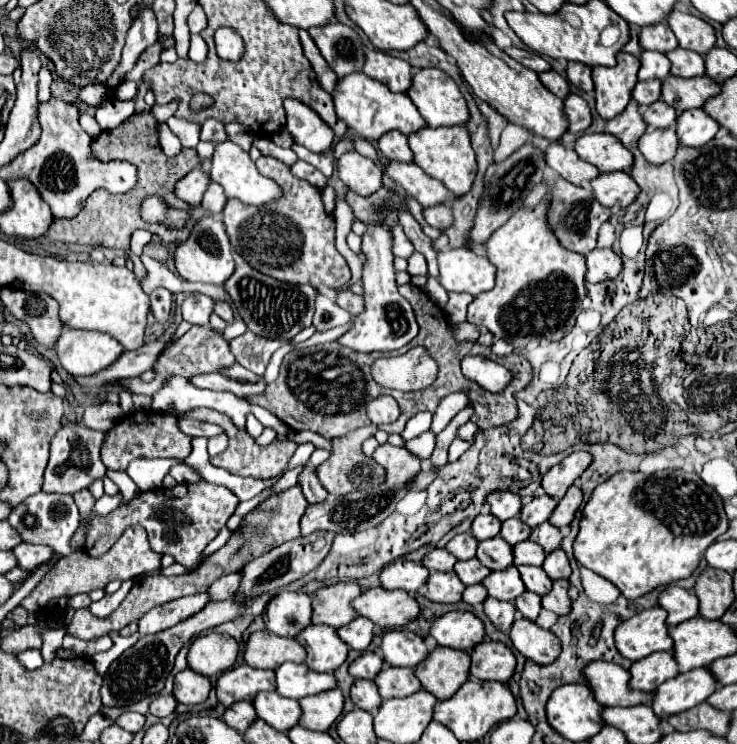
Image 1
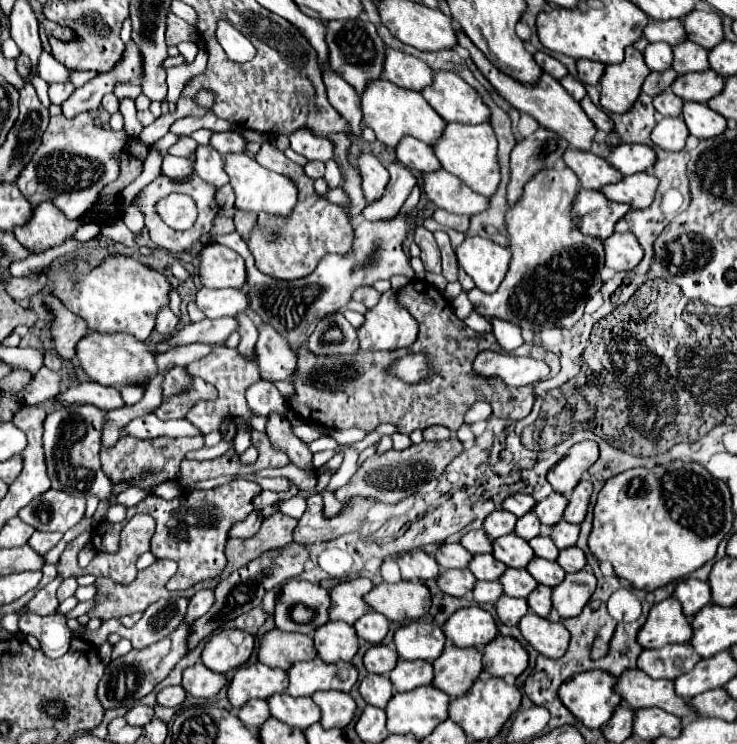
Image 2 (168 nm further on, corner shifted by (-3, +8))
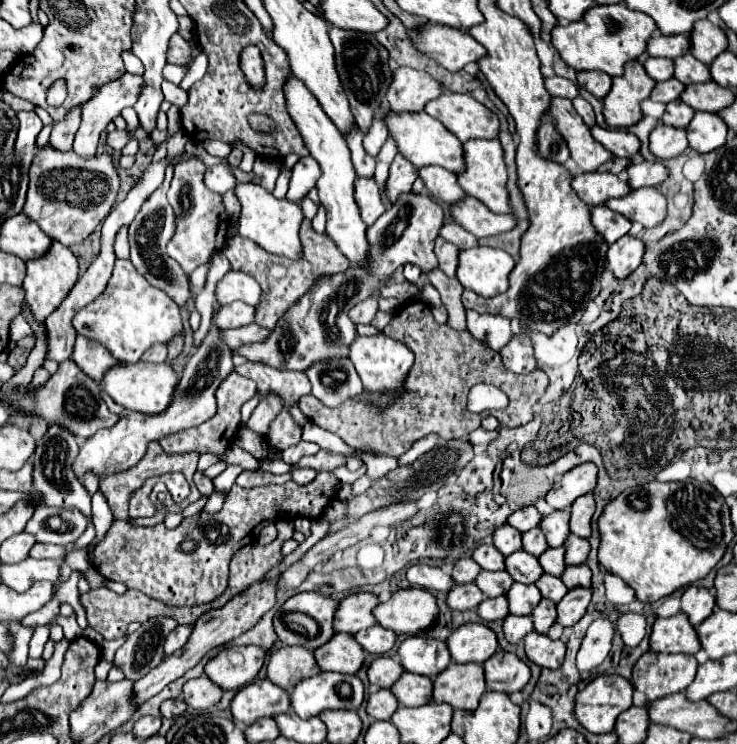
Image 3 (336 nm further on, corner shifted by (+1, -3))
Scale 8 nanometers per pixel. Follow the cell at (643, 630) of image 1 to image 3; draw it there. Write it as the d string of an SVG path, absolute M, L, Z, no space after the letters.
M677 613L667 619L657 617L649 645L653 651L687 653L687 655L695 655L701 649L697 631L689 623L689 617L685 613Z

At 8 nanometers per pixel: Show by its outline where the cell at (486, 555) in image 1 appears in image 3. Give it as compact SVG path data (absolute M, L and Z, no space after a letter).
M515 551L513 555L509 555L505 559L505 569L509 571L509 575L519 581L519 583L535 583L545 571L539 565L537 557L533 557L527 551Z

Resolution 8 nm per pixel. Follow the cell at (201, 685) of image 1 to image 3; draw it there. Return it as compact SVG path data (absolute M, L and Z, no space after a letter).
M207 675L189 679L183 687L183 699L193 709L209 709L211 705L219 703L223 689L217 687Z

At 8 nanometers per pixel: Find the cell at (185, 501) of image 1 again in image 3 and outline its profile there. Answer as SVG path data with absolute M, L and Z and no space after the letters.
M319 473L307 487L297 485L295 481L255 489L233 485L217 515L201 511L195 517L183 519L177 529L167 529L163 523L155 527L137 527L127 521L113 521L105 539L93 549L93 565L105 579L121 581L127 589L137 589L165 605L211 603L227 589L231 557L241 547L255 543L265 521L275 523L281 517L319 519L331 501L337 499L337 485L339 479L333 473Z

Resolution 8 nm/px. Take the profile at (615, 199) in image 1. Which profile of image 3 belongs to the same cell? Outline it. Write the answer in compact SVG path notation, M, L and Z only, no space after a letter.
M643 187L635 189L627 197L609 199L605 203L615 213L625 215L631 221L639 221L643 227L657 227L667 217L667 199L659 189Z

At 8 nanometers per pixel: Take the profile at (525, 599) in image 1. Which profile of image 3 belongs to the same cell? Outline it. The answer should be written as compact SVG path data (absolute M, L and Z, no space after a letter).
M543 599L539 603L539 607L535 607L535 611L531 613L533 617L533 625L535 625L535 631L537 633L547 633L549 627L555 623L557 619L557 609L555 609L555 603L551 603L549 599Z

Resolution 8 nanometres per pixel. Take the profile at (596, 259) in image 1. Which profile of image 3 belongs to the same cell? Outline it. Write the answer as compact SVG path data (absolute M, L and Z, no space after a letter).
M625 235L609 247L607 265L617 279L625 279L629 273L633 273L641 265L643 253L645 253L645 243L637 237Z

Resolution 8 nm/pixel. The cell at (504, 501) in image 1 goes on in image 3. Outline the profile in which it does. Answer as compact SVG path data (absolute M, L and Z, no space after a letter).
M529 505L529 507L523 507L523 509L515 511L515 513L509 517L509 521L507 521L507 523L509 523L511 527L515 527L517 531L525 533L525 531L529 531L529 529L537 527L541 519L543 519L543 515L537 511L537 507Z

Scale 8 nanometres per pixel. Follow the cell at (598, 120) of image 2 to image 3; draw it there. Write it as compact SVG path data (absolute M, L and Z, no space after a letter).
M599 125L591 127L593 137L605 147L609 149L615 157L627 157L633 159L635 155L639 155L641 149L641 141L637 135L629 133L629 131L619 131L619 129L603 129Z

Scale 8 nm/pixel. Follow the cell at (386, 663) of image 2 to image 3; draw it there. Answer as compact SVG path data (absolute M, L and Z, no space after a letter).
M383 655L383 657L377 657L377 659L371 663L369 671L367 671L371 685L383 687L383 689L391 689L393 683L401 677L401 673L403 673L401 663L397 663L397 661L391 659L391 657L385 657L385 655Z

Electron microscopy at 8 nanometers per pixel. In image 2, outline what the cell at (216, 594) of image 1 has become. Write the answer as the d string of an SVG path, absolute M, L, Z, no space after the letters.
M213 588L199 590L199 592L191 598L191 602L189 602L189 610L187 610L185 622L195 622L195 620L201 618L213 604L215 604L215 590L213 590Z

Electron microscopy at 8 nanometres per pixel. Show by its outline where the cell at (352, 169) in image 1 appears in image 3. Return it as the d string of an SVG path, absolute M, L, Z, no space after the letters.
M357 179L355 181L355 203L359 205L361 219L367 227L371 227L387 209L385 203L381 201L375 179Z

